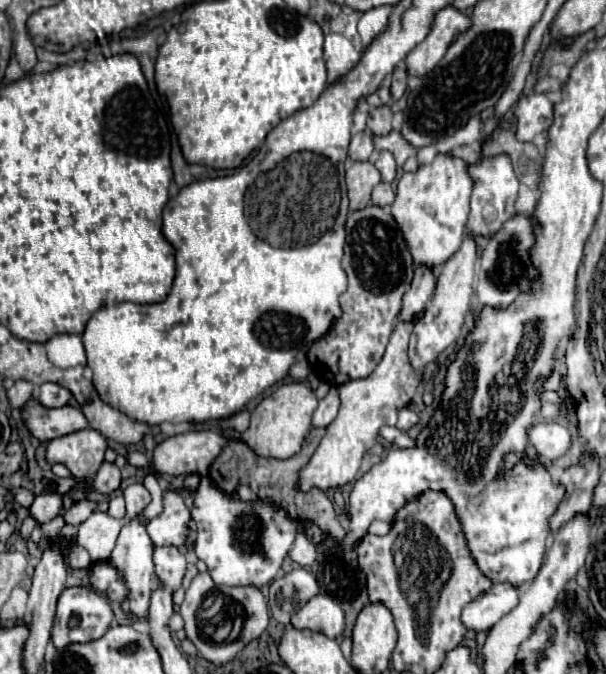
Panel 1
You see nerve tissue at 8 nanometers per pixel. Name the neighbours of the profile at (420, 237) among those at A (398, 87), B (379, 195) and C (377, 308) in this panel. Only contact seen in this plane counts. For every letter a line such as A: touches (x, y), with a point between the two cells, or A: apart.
A: apart
B: touches (394, 196)
C: touches (402, 235)

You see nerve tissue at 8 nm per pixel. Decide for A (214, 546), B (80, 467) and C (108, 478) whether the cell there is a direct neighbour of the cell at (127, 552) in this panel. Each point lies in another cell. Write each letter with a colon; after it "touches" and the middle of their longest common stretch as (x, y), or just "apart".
A: apart
B: apart
C: apart

